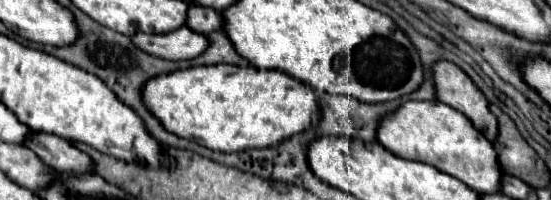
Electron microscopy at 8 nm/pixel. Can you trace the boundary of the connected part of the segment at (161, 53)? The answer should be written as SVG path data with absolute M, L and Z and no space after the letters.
M185 25L175 29L175 31L161 33L161 35L137 33L137 35L133 35L133 43L139 49L143 49L143 51L147 51L151 55L169 59L169 61L195 59L209 47L207 35L195 33L195 31L187 29Z

